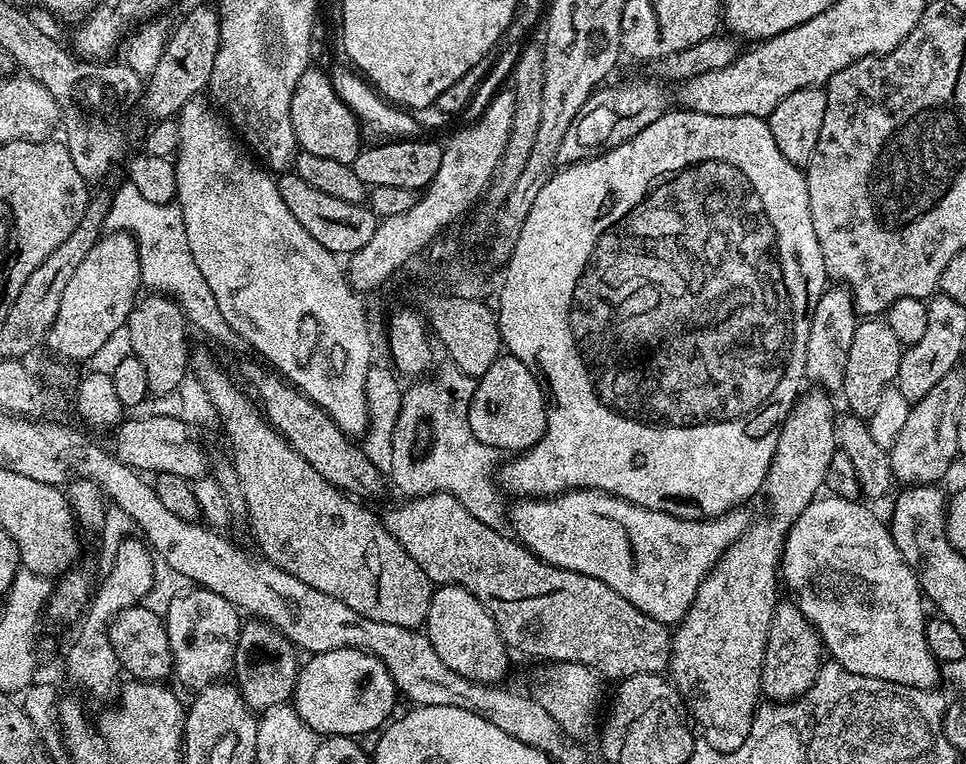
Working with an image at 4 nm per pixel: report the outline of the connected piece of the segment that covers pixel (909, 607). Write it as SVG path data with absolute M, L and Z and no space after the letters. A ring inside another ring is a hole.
M820 494L811 500L792 523L784 542L782 580L796 595L795 605L816 629L827 655L829 652L840 667L911 688L935 689L939 685L936 683L941 669L934 654L930 654L930 646L926 646L926 597L920 591L916 572L902 558L889 525L872 516L871 510L863 508L860 502L831 494Z

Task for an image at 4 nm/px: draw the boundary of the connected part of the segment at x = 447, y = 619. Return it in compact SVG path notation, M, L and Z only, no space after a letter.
M456 584L437 587L428 607L426 635L434 646L438 658L450 670L478 684L495 685L508 672L509 649L500 636L496 624L474 594Z

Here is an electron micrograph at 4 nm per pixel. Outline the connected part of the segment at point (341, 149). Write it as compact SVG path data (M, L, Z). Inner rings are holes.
M310 66L304 71L302 78L298 78L297 86L300 92L294 90L292 94L296 98L296 104L290 102L289 106L289 116L296 116L296 129L293 132L300 132L299 138L296 139L297 145L304 140L302 144L308 144L308 150L312 148L310 154L324 152L322 158L330 159L336 156L335 162L351 166L362 147L362 128L351 109L333 90L329 73Z

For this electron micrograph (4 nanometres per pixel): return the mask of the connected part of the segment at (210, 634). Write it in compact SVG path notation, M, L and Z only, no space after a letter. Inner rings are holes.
M199 586L191 590L193 592L176 596L169 602L166 627L175 679L180 679L191 690L199 690L217 683L223 677L220 675L233 667L242 620L237 608L226 602L226 598Z

